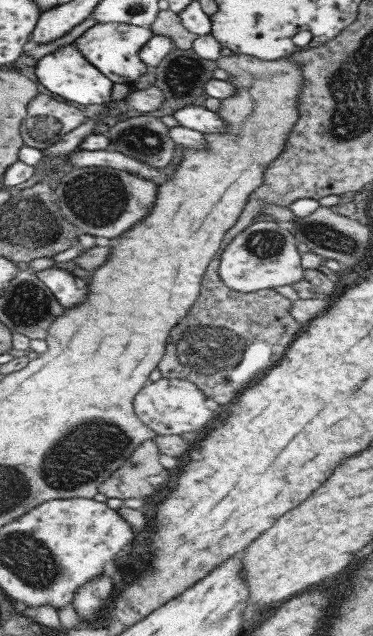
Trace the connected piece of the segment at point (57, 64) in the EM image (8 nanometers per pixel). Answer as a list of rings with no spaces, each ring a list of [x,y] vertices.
[[[76,40],[41,58],[35,67],[37,79],[52,94],[68,101],[82,105],[98,105],[98,103],[112,101],[114,82],[96,65],[92,65],[87,57],[84,57],[75,43]]]

